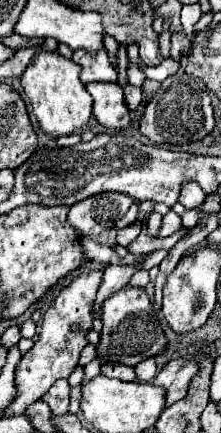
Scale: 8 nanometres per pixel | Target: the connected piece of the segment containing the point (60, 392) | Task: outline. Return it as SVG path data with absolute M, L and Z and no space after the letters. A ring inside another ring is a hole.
M58 379L48 393L42 397L42 401L46 401L50 405L50 411L54 415L64 415L68 413L68 401L70 401L70 387L66 379Z

